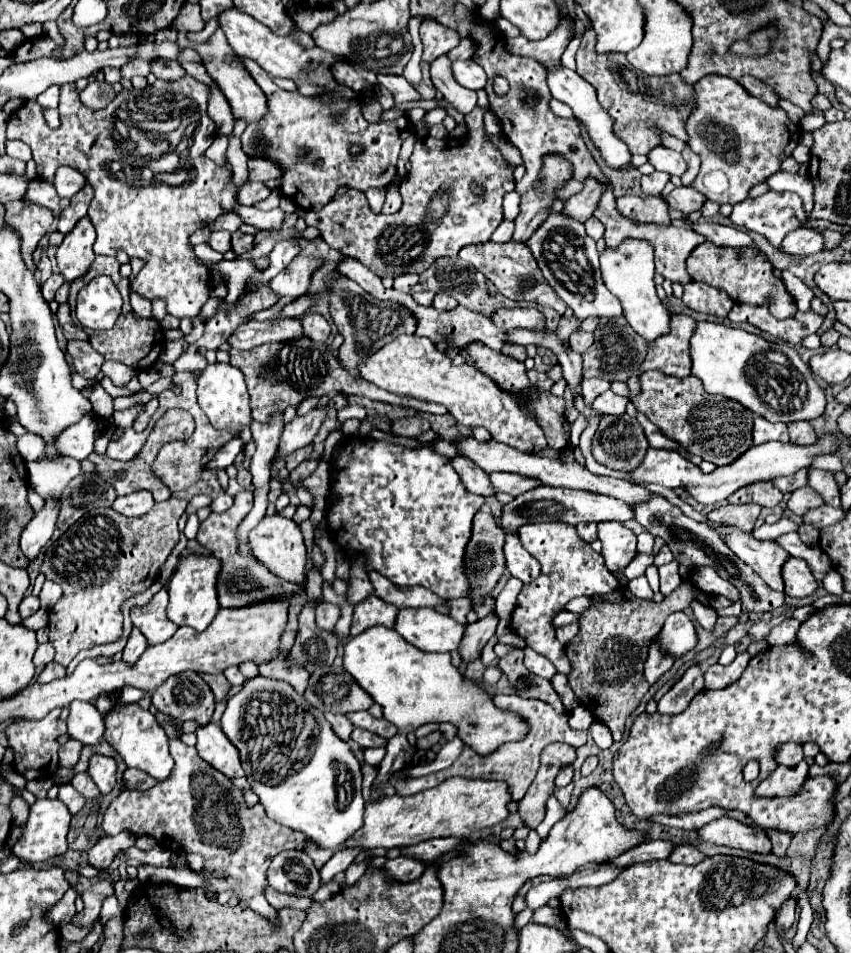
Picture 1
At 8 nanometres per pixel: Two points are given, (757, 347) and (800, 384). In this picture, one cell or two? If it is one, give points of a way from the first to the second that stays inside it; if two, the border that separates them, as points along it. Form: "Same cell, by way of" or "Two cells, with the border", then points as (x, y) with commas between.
Same cell, by way of (770, 365)

